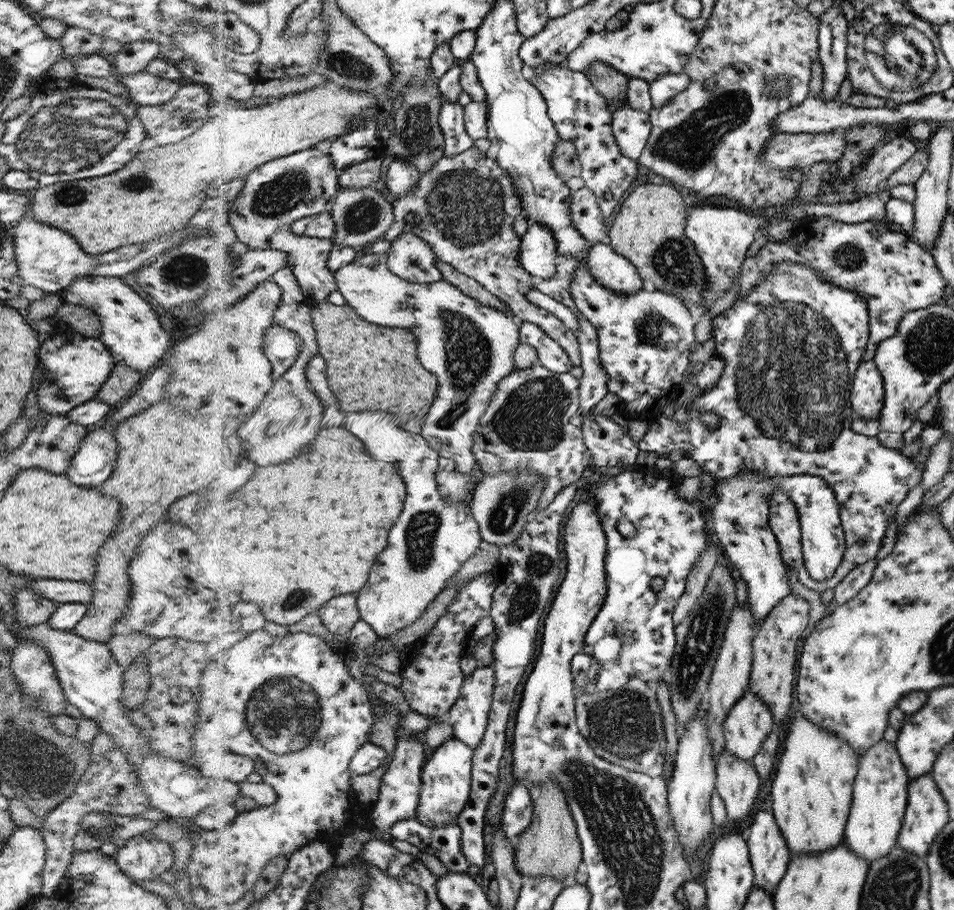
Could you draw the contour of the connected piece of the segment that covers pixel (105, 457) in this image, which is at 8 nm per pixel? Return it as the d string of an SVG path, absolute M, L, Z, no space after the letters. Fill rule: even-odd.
M104 428L84 436L65 474L78 486L102 486L117 466L118 443Z

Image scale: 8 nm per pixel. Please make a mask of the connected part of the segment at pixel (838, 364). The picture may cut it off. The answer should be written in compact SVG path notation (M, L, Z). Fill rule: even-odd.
M773 262L773 265L775 268L771 268L770 271L765 272L765 276L763 276L761 282L759 282L759 286L755 286L755 290L753 290L751 294L738 296L730 308L712 318L712 338L714 338L716 344L715 355L724 357L727 362L723 376L719 378L716 387L708 392L702 391L698 403L696 403L692 409L686 410L688 422L671 420L667 414L661 418L655 417L652 421L648 422L648 432L646 432L646 435L644 435L644 438L640 440L637 446L640 451L656 453L660 458L668 458L672 451L682 450L684 452L684 458L692 458L704 471L711 472L710 474L715 477L714 480L716 483L724 482L724 480L728 480L728 478L734 478L736 474L742 474L742 471L745 472L744 474L748 474L748 471L756 471L756 474L762 474L762 476L766 476L766 478L788 478L809 475L822 478L822 480L826 481L826 485L828 485L834 492L834 495L836 495L839 506L839 517L841 518L843 533L845 534L844 557L842 557L840 566L836 569L834 576L826 582L818 581L814 572L810 571L806 566L806 548L802 544L802 519L799 516L799 509L795 501L788 497L788 495L776 491L768 497L769 505L771 506L771 508L769 508L769 525L781 544L780 556L782 556L782 560L795 570L798 580L800 580L804 586L807 586L810 590L821 593L824 592L824 590L834 589L851 570L876 558L878 550L880 550L881 540L886 536L889 518L896 514L896 507L906 498L909 491L919 484L926 464L916 466L914 456L907 458L899 450L884 448L884 446L880 444L877 436L858 436L851 430L851 422L854 420L855 415L850 406L850 389L852 388L852 381L856 369L866 354L869 339L869 310L865 298L860 296L856 291L844 290L834 284L830 284L825 278L821 278L821 276L815 274L811 268L799 262ZM706 411L714 411L716 415L720 415L720 418L722 418L722 420L720 420L720 426L718 426L716 430L710 430L710 428L700 420L700 415Z

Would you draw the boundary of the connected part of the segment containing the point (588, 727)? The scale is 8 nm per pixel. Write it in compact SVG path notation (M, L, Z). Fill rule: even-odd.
M632 678L617 691L586 693L577 689L579 728L597 755L634 772L646 773L656 764L664 752L666 727L655 691L654 685L641 678Z

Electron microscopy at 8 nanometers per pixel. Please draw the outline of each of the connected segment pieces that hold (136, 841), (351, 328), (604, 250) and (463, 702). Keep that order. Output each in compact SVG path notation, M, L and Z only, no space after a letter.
M146 832L129 838L127 841L118 845L114 854L118 868L129 876L136 884L141 880L159 880L159 876L170 870L175 862L175 852L169 842L148 835Z
M324 300L317 303L313 315L316 328L320 331L322 354L328 358L330 364L328 370L330 384L338 394L342 408L346 408L346 412L392 410L392 414L396 412L400 414L400 404L402 404L404 428L412 430L415 434L422 434L426 425L426 416L430 414L430 408L436 402L440 380L420 362L416 336L404 328L384 328L372 324L364 320L362 315L348 304L338 306Z
M606 241L592 246L589 269L601 285L615 293L631 295L642 289L642 277L638 276L637 268Z
M478 665L472 674L464 680L463 696L447 717L454 725L456 738L463 740L469 747L478 747L486 734L496 684L495 668L488 665Z

